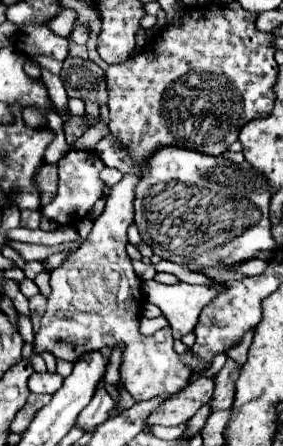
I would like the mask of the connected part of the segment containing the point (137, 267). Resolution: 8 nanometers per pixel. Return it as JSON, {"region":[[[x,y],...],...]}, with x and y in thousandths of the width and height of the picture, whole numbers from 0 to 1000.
{"region":[[[466,585],[473,608],[488,612],[495,626],[544,626],[551,617],[551,594],[544,590],[509,590],[509,585]]]}

